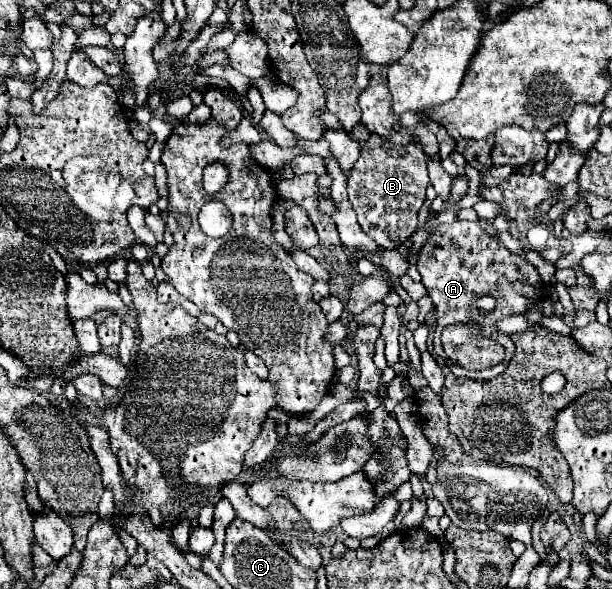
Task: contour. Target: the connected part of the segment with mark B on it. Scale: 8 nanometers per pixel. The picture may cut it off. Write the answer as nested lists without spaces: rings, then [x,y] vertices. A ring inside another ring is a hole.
[[[371,135],[363,143],[361,157],[349,173],[347,193],[361,229],[381,249],[399,249],[417,229],[417,211],[425,201],[427,185],[427,157],[419,143],[395,145],[379,135]]]

